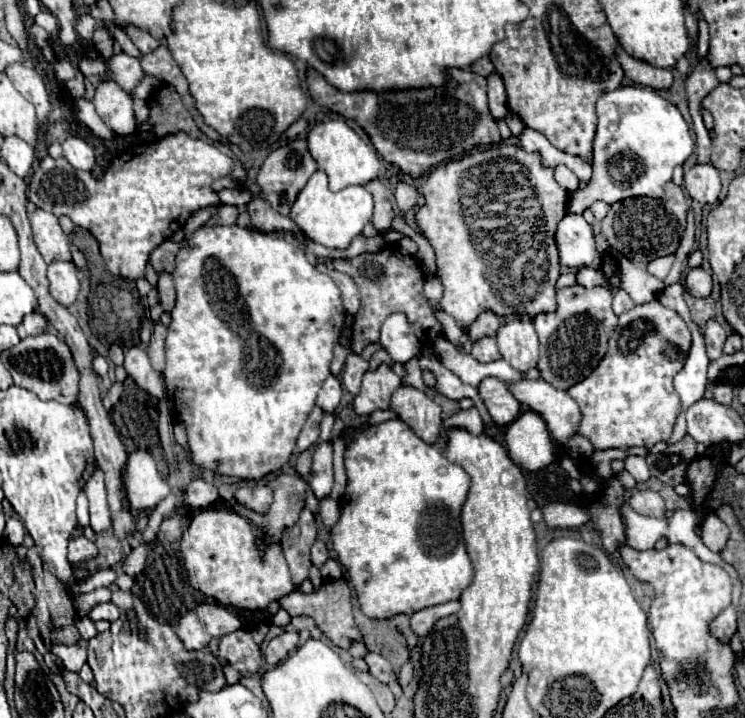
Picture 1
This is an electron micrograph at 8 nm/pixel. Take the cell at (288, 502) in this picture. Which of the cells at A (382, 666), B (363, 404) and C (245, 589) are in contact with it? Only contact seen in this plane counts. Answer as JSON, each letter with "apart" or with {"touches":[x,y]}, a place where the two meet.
{"A":"apart","B":"apart","C":{"touches":[242,516]}}

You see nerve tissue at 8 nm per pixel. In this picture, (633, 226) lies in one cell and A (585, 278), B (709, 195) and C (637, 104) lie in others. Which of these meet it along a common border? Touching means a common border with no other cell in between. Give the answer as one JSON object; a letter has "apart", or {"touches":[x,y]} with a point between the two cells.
{"A":"apart","B":{"touches":[685,192]},"C":{"touches":[644,195]}}

